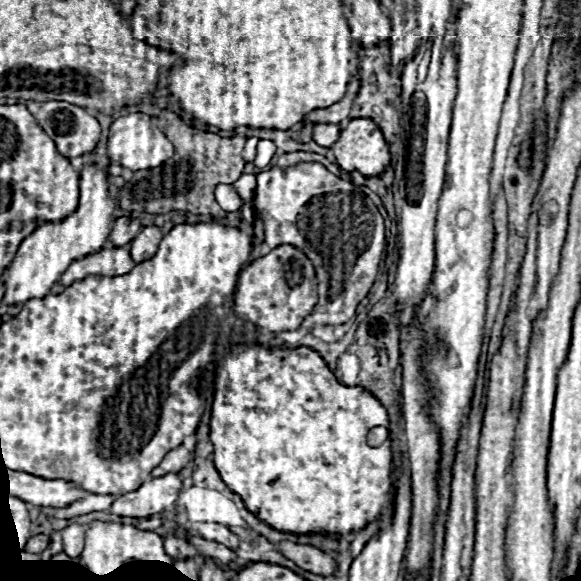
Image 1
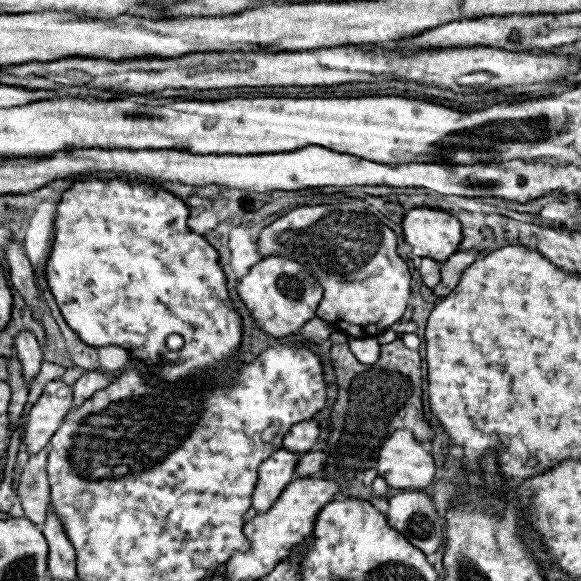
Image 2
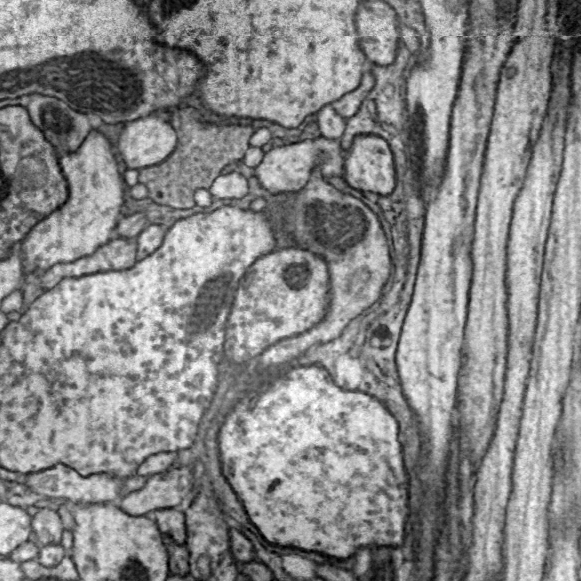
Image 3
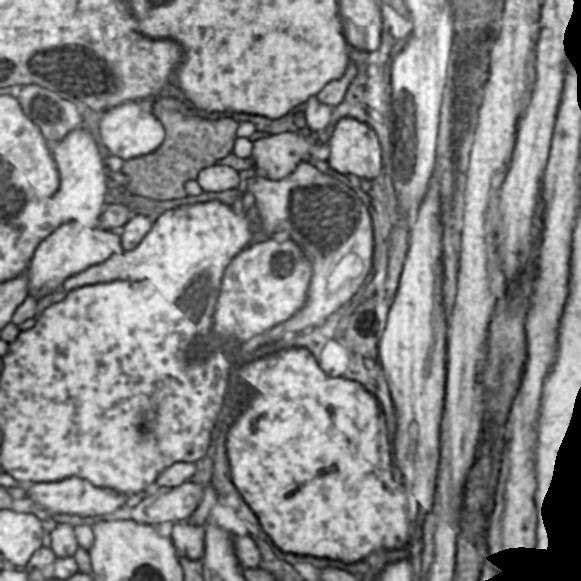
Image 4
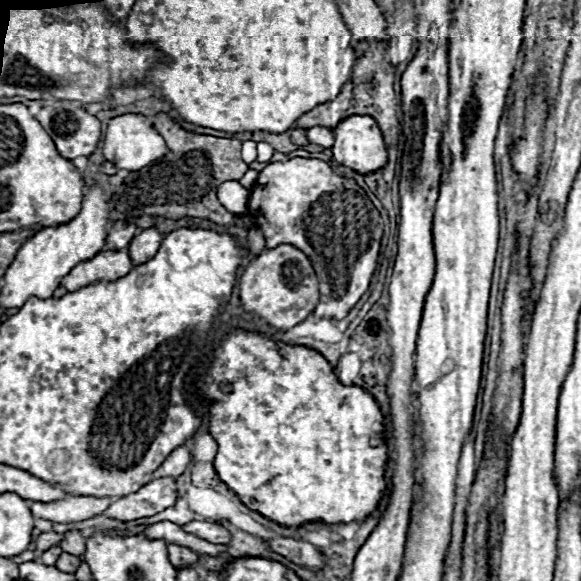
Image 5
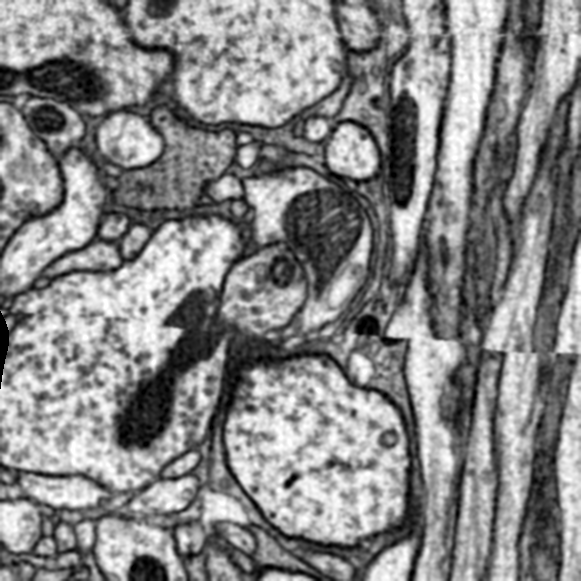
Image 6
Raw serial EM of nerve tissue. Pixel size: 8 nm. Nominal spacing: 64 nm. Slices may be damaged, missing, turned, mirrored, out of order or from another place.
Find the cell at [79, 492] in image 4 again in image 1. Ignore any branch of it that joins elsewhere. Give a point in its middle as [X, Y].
[45, 493]

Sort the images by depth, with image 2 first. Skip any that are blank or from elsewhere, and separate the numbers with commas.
2, 5, 1, 6, 4, 3

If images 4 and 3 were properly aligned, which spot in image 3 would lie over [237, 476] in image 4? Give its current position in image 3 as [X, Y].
[224, 466]

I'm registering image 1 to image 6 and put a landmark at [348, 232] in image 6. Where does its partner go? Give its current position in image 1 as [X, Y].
[361, 233]

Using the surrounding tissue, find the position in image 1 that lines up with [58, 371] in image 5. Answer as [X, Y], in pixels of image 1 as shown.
[58, 371]

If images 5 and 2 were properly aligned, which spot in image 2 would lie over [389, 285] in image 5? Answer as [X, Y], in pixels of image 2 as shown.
[289, 188]

